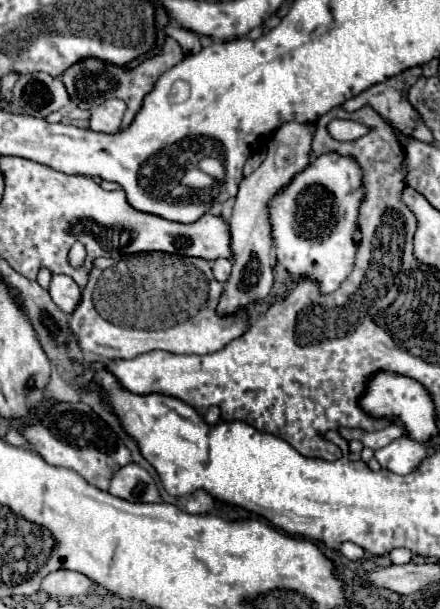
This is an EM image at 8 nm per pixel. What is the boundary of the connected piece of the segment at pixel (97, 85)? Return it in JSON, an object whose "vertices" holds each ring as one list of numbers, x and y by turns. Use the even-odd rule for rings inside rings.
{"vertices":[[165,38,163,46,161,46,161,52,157,56,151,56,151,58,145,58,139,66,135,68,125,68,125,66,115,66,115,64,107,64,103,60,97,60,97,58,85,58,85,60,79,60,77,64,69,66,61,80,69,92,69,98,71,102,81,108,81,110,87,110,87,104,93,104,93,92,111,92,113,96,121,98,125,104,127,104,127,112,125,112,125,124,123,128,127,128,133,120,133,116,137,114,137,110,141,108,141,102,143,102,143,96,153,88,153,84,157,82,157,78,167,72,171,66,179,64,183,60,183,50,181,46,173,40,173,38]]}

